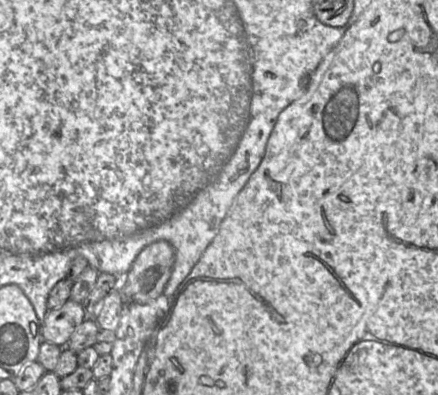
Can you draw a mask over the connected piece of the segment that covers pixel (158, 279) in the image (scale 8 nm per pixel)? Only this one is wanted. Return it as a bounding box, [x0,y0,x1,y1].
[120,240,175,304]

